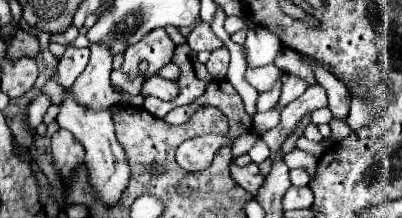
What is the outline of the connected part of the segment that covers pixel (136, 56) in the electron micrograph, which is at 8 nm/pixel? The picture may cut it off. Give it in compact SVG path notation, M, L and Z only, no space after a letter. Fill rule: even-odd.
M153 30L153 34L147 34L139 44L129 46L129 50L125 50L125 60L123 60L121 72L129 74L129 76L139 74L143 80L149 80L165 64L171 62L173 50L175 50L175 44L171 42L169 34L165 30ZM141 60L149 62L149 68L145 72L139 72L139 68L137 68L137 64Z

